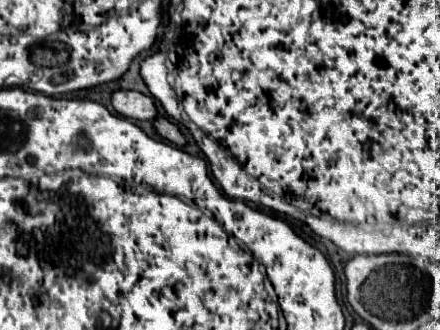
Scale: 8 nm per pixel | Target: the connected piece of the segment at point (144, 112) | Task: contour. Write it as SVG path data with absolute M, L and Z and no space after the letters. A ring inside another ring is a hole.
M115 91L111 103L119 115L129 119L155 121L155 117L159 115L153 97L143 95L139 91Z

